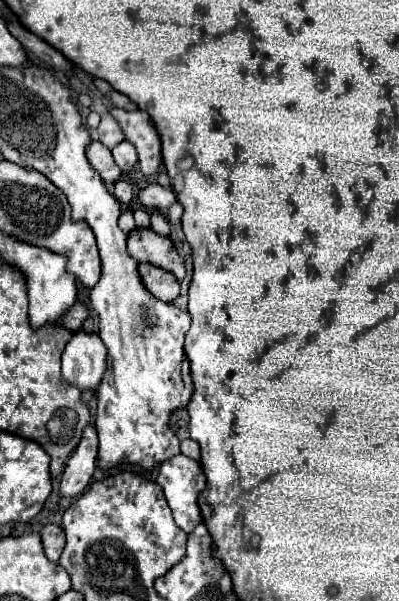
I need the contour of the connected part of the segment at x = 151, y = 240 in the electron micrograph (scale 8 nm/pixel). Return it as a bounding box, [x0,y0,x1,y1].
[127,229,185,281]

